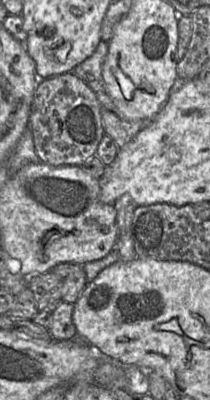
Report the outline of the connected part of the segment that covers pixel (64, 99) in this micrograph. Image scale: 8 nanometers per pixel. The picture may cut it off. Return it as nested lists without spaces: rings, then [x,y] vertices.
[[[72,72],[39,80],[31,105],[29,127],[38,158],[41,162],[55,167],[83,166],[96,155],[98,145],[105,135],[96,93]]]

